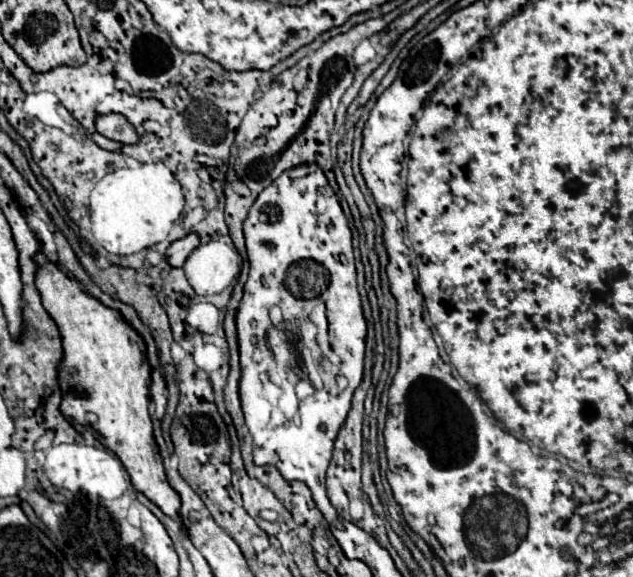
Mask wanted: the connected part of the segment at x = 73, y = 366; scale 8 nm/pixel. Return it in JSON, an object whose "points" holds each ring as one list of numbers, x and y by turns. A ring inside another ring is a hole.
{"points":[[42,252,36,254,36,264,40,264,36,288,40,290,46,312,54,318,62,334,64,360,58,372,62,414,70,422,84,424,84,416,94,412,98,416,98,422,92,426,96,438,120,458,130,474,132,486,150,502,154,502,166,516,174,518,186,534,178,514,180,496,176,496,166,480,162,456,152,434,152,422,148,414,150,366,144,356,144,340,140,340,140,334,132,332,132,328,124,324,120,312,112,312,112,308,104,308,100,300,88,296,80,282,70,280]]}

